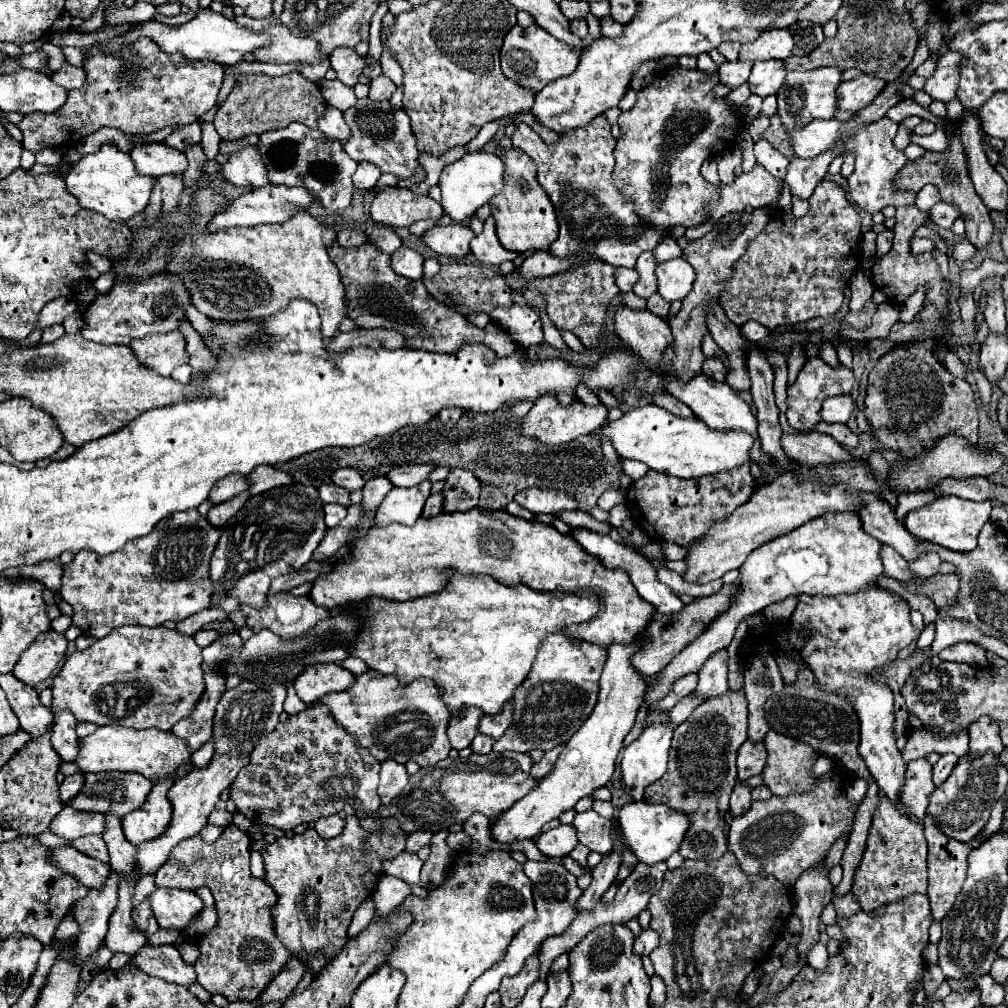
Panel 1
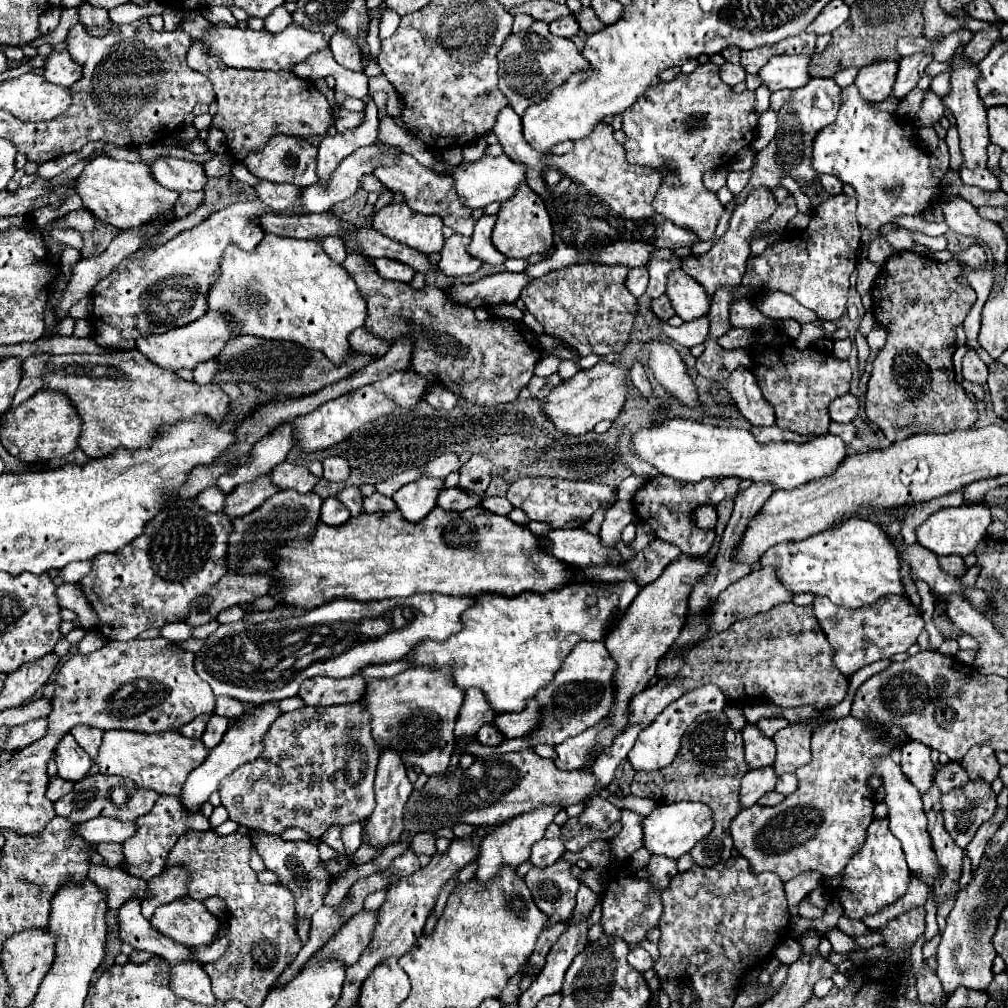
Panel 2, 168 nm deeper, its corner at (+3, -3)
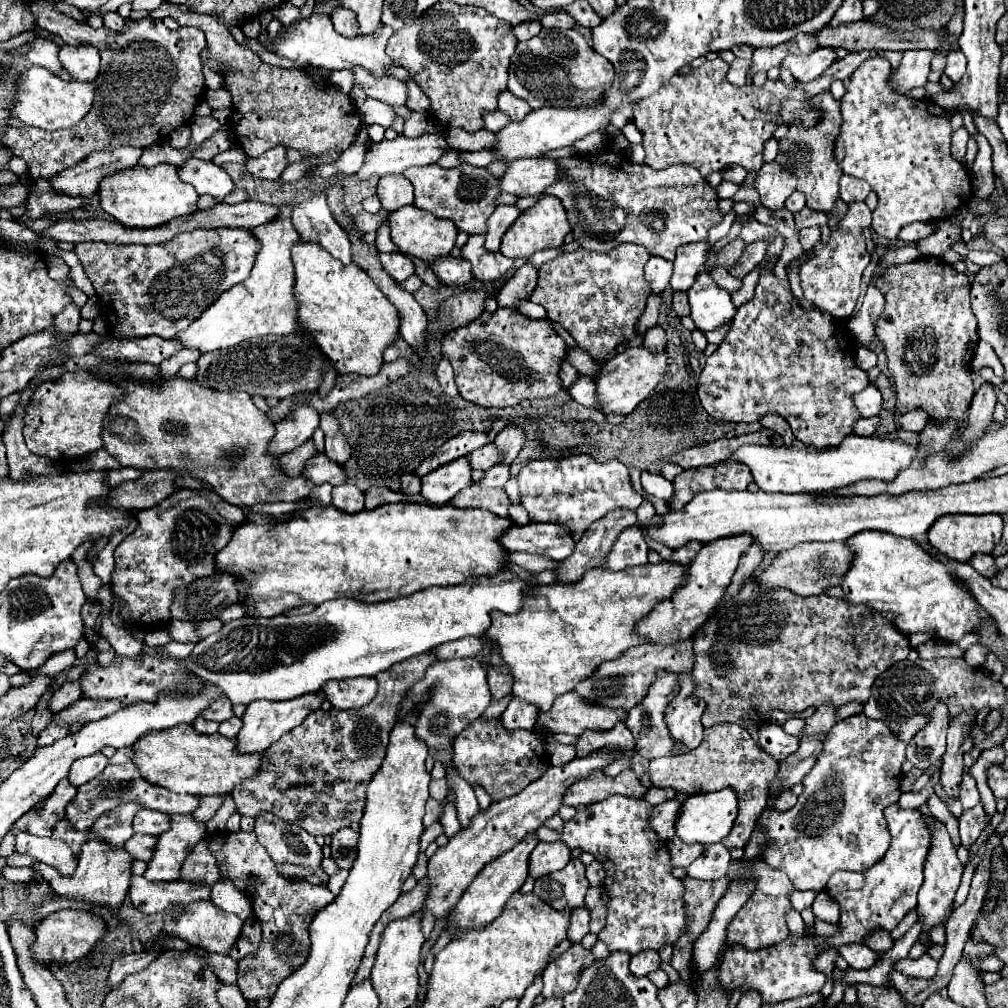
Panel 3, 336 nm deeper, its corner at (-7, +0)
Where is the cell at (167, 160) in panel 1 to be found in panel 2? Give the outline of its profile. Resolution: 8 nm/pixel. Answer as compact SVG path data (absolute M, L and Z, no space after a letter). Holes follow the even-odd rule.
M159 158L151 168L155 180L175 192L203 190L207 184L205 170L199 162L189 162L181 158Z

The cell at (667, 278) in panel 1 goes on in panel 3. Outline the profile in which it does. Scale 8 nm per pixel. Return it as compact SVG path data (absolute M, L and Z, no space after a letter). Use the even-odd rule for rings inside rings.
M699 273L687 295L691 305L691 319L699 331L711 331L725 323L731 323L737 311L731 303L731 295L719 289L709 273Z

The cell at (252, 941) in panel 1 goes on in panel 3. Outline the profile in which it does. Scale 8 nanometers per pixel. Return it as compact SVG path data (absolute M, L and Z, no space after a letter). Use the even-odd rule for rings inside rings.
M221 831L211 835L209 849L217 859L221 881L231 881L239 891L243 891L253 907L253 915L261 923L261 943L251 957L239 961L239 979L237 987L247 997L255 1001L259 997L271 999L277 991L277 985L291 975L299 965L305 963L309 955L309 925L319 909L329 905L335 895L325 885L311 885L303 879L285 879L277 873L275 863L267 857L263 845L259 845L253 831L249 833L229 833ZM247 885L255 885L253 893L247 893Z

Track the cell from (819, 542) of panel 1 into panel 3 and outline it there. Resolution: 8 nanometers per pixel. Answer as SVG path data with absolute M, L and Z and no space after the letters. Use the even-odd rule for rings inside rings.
M867 531L851 537L847 547L853 553L853 561L839 583L845 599L853 605L865 603L873 611L895 613L895 625L905 635L929 631L949 643L955 643L965 633L975 631L985 615L965 585L955 581L957 577L949 571L949 567L925 553L917 541L891 537L891 533Z

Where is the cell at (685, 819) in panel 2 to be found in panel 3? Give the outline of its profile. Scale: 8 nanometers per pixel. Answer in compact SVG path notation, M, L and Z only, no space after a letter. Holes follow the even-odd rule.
M733 789L691 795L683 801L679 817L675 819L675 835L687 845L719 843L731 831L735 817L737 817L737 797L735 797Z

